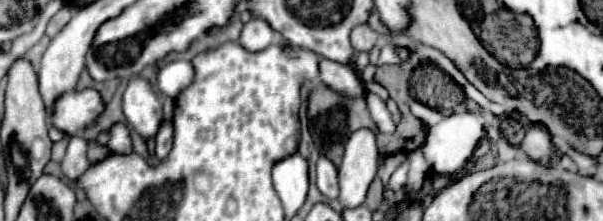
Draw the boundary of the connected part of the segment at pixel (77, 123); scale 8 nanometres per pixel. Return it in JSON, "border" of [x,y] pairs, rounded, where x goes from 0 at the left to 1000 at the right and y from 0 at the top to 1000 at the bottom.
{"border":[[[146,398],[136,416],[106,416],[93,443],[86,507],[80,516],[90,579],[103,588],[113,615],[126,615],[139,579],[159,552],[169,516],[172,471],[166,416]]]}

